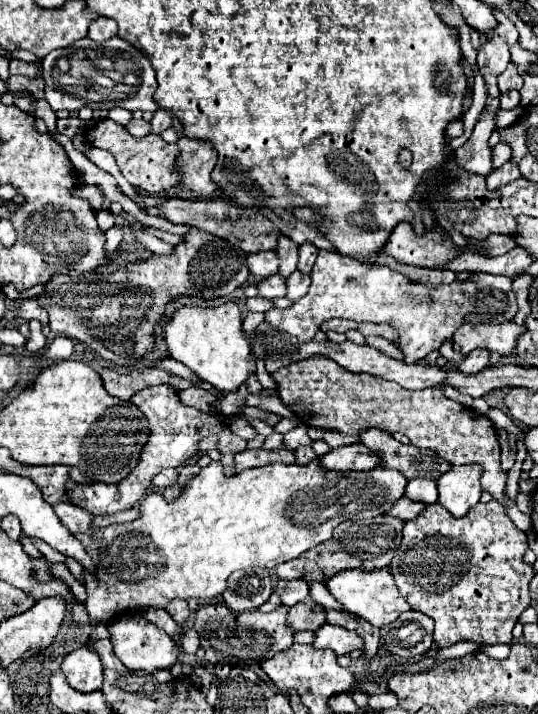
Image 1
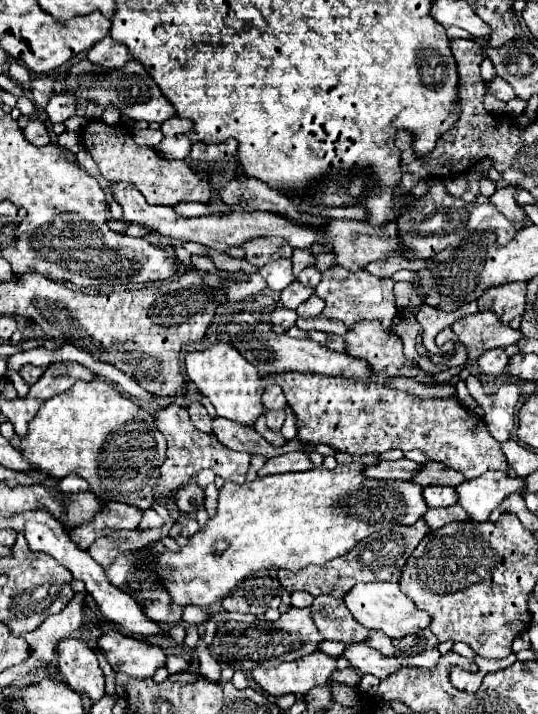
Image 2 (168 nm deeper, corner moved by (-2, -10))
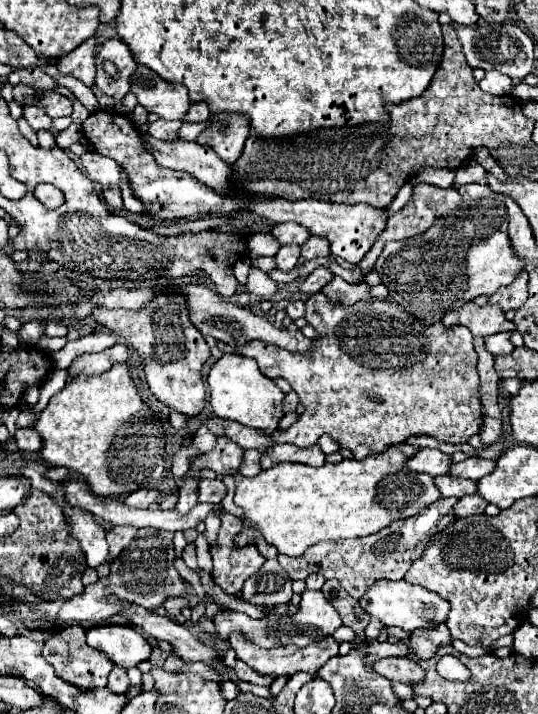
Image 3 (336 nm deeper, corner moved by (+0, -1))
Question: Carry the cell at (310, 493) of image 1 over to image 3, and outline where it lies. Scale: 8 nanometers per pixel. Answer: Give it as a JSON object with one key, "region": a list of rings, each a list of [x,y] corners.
{"region":[[[392,446],[386,452],[370,454],[364,460],[342,460],[340,464],[324,464],[320,468],[294,464],[294,462],[282,462],[270,470],[262,470],[254,478],[236,474],[234,502],[246,510],[244,530],[238,534],[236,542],[238,546],[246,546],[248,542],[254,542],[254,538],[260,534],[266,538],[268,544],[276,546],[280,554],[300,556],[304,554],[306,548],[318,542],[376,534],[382,528],[390,526],[394,520],[408,518],[428,508],[432,502],[440,498],[440,490],[436,490],[434,476],[410,472],[408,466],[404,466],[404,462],[406,462],[406,456],[396,446]]]}

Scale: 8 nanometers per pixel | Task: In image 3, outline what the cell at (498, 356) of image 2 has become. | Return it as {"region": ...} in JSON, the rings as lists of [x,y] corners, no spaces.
{"region":[[[502,332],[502,334],[492,334],[486,338],[486,350],[490,354],[510,354],[514,350],[514,344],[510,342],[512,332]]]}

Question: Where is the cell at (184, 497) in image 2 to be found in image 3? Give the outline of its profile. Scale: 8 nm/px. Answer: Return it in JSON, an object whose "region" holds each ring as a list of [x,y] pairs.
{"region":[[[200,480],[200,490],[198,490],[198,500],[200,502],[214,502],[220,504],[222,498],[226,496],[226,486],[222,480]]]}

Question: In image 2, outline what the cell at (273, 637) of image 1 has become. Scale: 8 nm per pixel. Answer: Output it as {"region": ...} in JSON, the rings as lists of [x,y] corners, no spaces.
{"region":[[[290,607],[286,613],[280,615],[278,621],[258,621],[258,623],[238,623],[238,621],[226,621],[214,635],[212,641],[212,657],[222,667],[232,667],[250,671],[254,667],[272,667],[284,661],[294,661],[304,655],[310,655],[318,649],[318,643],[322,643],[322,637],[318,635],[318,629],[314,621],[310,619],[310,607],[296,609]]]}

